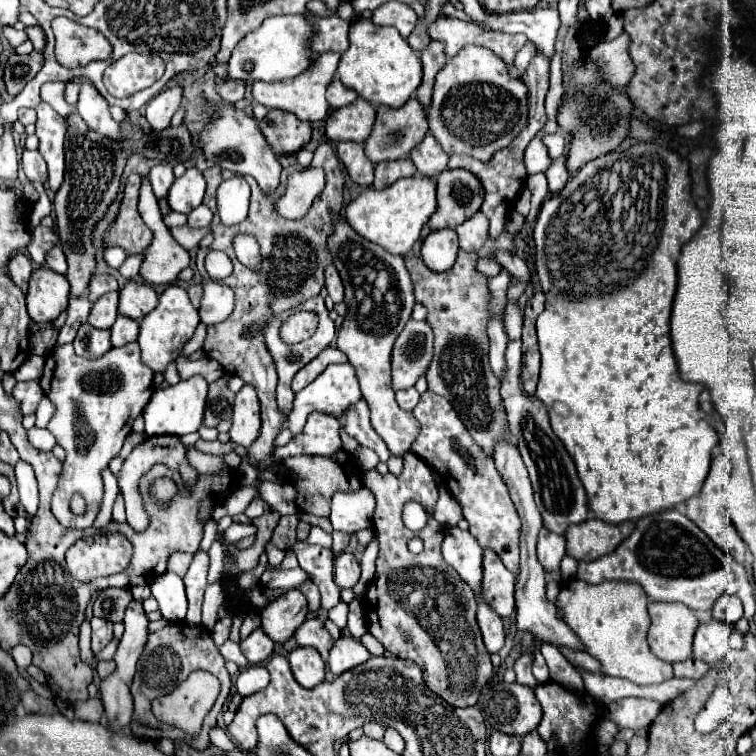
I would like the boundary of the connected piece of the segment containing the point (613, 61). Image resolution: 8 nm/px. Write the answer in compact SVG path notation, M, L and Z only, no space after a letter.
M621 33L613 41L601 41L595 49L589 51L591 61L603 63L603 75L607 75L607 81L613 79L613 85L627 85L631 77L635 75L635 63L629 55L631 37L627 33Z

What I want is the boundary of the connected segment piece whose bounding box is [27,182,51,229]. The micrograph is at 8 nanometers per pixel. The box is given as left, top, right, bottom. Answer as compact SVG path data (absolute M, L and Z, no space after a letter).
M32 182L32 185L40 193L40 197L39 201L35 203L35 207L33 207L33 213L31 213L31 217L27 219L27 225L29 225L29 229L37 227L37 225L39 225L39 221L41 221L45 215L49 215L49 213L51 213L51 201L47 199L47 194L43 184L39 182Z

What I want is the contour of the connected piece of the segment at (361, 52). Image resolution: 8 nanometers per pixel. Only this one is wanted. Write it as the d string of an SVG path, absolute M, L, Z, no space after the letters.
M355 17L349 27L349 49L341 55L337 77L343 85L357 91L361 99L373 105L401 107L417 91L423 79L423 67L417 51L393 27L377 27L371 19Z

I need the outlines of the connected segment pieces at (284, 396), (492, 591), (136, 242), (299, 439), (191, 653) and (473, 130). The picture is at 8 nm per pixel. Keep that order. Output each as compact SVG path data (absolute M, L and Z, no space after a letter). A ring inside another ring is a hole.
M321 295L311 297L309 301L297 305L293 311L285 311L281 317L277 317L277 321L273 321L273 325L269 325L269 327L265 329L265 341L267 341L267 345L269 345L269 353L273 355L273 361L275 361L275 365L277 365L277 373L279 373L279 383L277 383L277 405L279 405L281 413L285 413L285 417L289 417L289 413L293 411L295 393L293 393L293 389L291 389L291 381L293 381L295 373L297 373L299 369L303 369L305 363L313 361L313 359L315 359L325 347L329 347L329 345L333 343L333 339L335 339L335 323L331 321L329 311L327 311L325 303L323 303L323 297L321 297ZM293 311L313 311L313 313L317 313L317 317L319 317L319 327L317 327L317 331L315 331L309 339L305 339L305 341L301 341L301 343L289 345L289 343L285 343L285 341L281 339L279 329L281 329L283 321L285 321L289 315L293 315Z
M493 549L483 553L483 597L501 615L509 617L515 611L515 575L503 565Z
M129 175L127 185L125 185L125 197L123 205L119 211L119 217L107 235L107 245L109 247L123 247L127 249L129 255L141 253L147 249L147 245L153 239L151 229L143 223L137 205L139 205L139 187L141 187L141 177L139 175Z
M313 411L301 435L293 437L285 447L273 451L273 461L283 461L293 455L325 455L333 457L343 449L341 425L333 415Z
M171 623L169 627L159 629L159 631L149 635L147 647L145 647L145 651L143 651L139 663L137 663L137 673L135 673L135 677L131 681L131 687L129 687L131 695L133 695L133 703L135 703L131 731L133 731L135 737L141 737L141 739L149 739L149 741L159 741L163 737L167 737L171 741L179 739L179 741L187 741L197 751L205 751L209 747L209 731L217 725L217 718L223 712L223 706L230 695L231 686L230 674L225 669L225 659L221 657L219 649L215 647L215 643L211 639L211 631L201 627L201 625L193 627L193 625L185 625L185 623ZM199 669L213 673L221 681L221 693L217 697L217 703L213 705L213 709L205 717L201 735L195 741L191 741L191 737L181 733L181 729L171 729L169 725L157 721L151 713L151 701L161 697L161 695L167 695L181 681L185 681L189 673L199 671Z
M467 45L437 73L433 99L429 107L425 107L425 113L429 131L445 153L463 153L479 161L489 161L495 151L507 147L525 127L527 89L493 51Z

